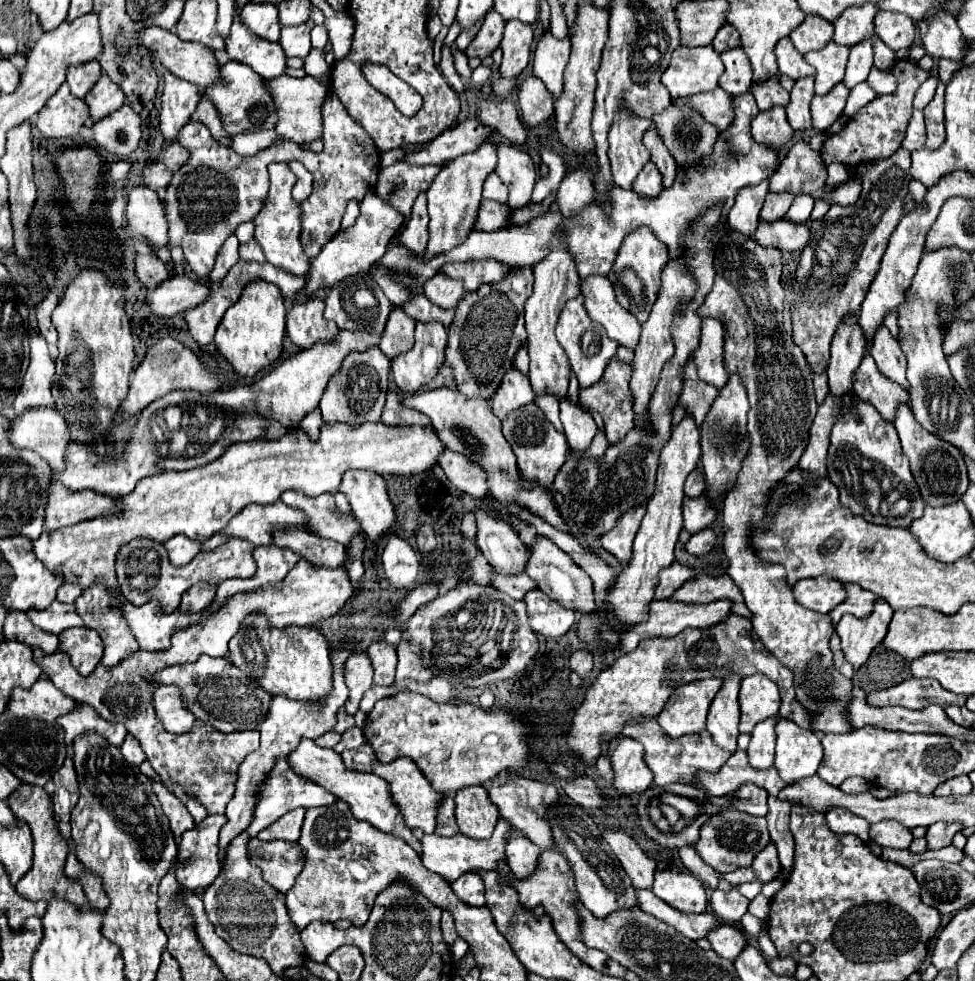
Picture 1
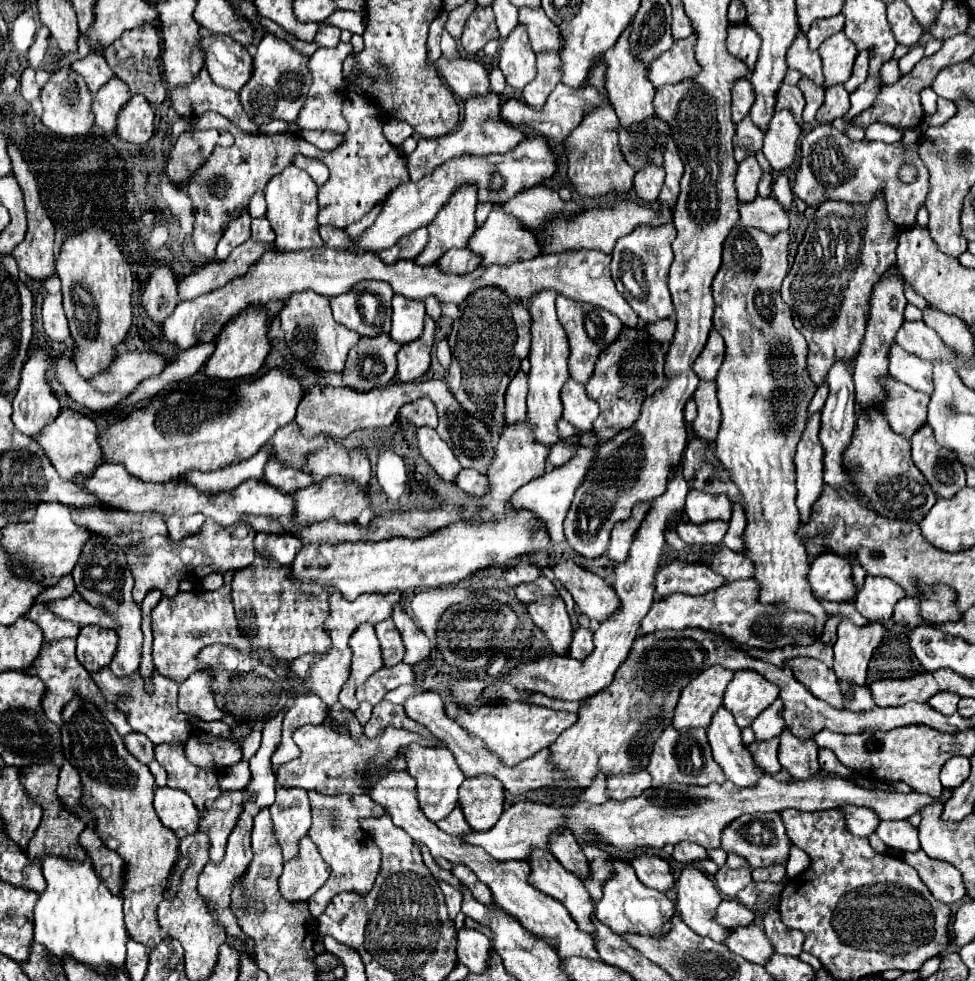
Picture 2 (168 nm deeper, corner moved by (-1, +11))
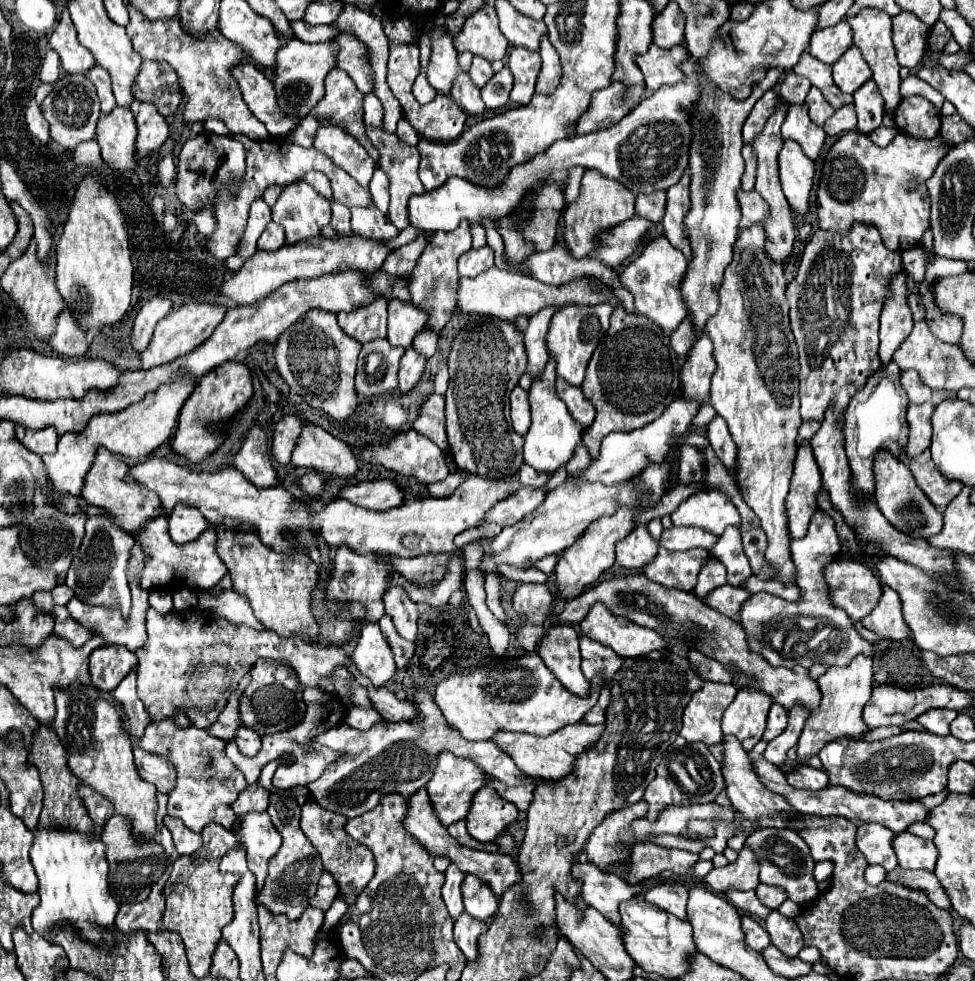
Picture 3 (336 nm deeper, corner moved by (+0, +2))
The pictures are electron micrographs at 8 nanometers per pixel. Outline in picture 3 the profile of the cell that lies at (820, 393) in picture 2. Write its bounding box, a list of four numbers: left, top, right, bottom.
[797,421,821,445]

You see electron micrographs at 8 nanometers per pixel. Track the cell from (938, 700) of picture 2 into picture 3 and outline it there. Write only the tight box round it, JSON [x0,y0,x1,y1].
[917,709,957,735]

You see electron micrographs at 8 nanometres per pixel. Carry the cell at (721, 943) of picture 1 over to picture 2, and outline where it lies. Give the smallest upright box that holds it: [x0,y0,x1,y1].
[724,924,774,964]

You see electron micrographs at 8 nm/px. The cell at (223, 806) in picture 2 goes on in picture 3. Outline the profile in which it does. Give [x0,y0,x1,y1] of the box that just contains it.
[231,783,269,835]

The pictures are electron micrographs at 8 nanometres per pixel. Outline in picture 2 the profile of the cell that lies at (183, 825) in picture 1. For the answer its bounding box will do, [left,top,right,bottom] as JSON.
[154,788,198,838]

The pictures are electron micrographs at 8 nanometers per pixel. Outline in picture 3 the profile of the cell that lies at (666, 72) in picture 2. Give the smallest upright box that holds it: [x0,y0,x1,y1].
[635,43,687,91]

